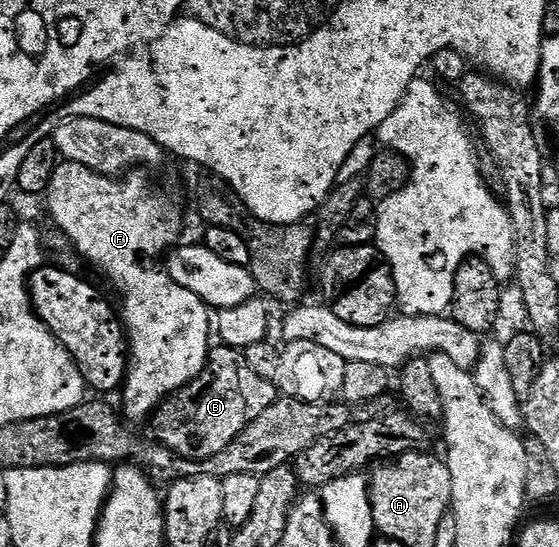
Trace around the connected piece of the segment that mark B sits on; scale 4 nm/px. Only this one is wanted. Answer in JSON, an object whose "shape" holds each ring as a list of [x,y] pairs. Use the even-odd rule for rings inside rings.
{"shape":[[[212,346],[203,371],[191,383],[168,395],[153,412],[154,438],[174,455],[186,459],[208,459],[221,453],[235,437],[255,421],[277,398],[276,384],[249,369],[242,350]]]}

